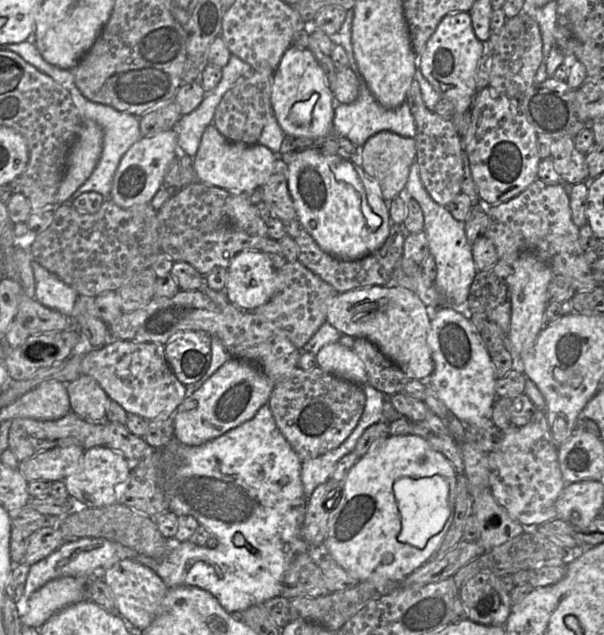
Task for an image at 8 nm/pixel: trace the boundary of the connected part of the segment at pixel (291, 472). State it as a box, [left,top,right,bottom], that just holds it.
[16,383,388,617]

